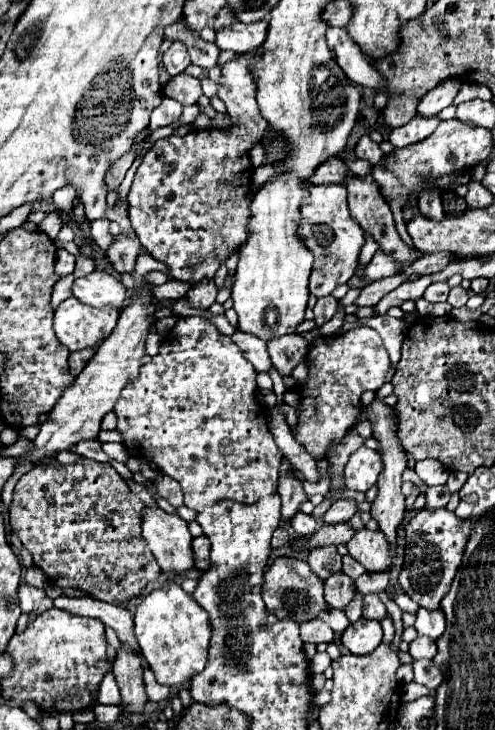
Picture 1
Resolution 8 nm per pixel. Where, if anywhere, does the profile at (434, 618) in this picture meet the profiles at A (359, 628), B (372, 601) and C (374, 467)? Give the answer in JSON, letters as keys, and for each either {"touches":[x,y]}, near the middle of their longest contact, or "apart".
{"A":"apart","B":"apart","C":"apart"}

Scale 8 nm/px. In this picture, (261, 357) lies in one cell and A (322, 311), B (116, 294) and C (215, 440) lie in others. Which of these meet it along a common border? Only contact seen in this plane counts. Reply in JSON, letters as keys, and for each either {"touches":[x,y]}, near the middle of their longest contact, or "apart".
{"A":"apart","B":"apart","C":{"touches":[242,354]}}

